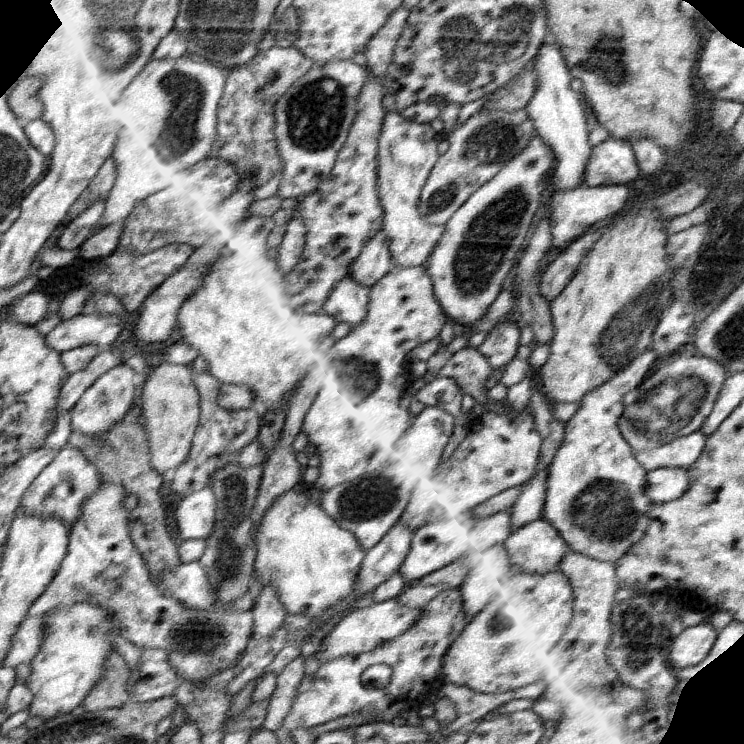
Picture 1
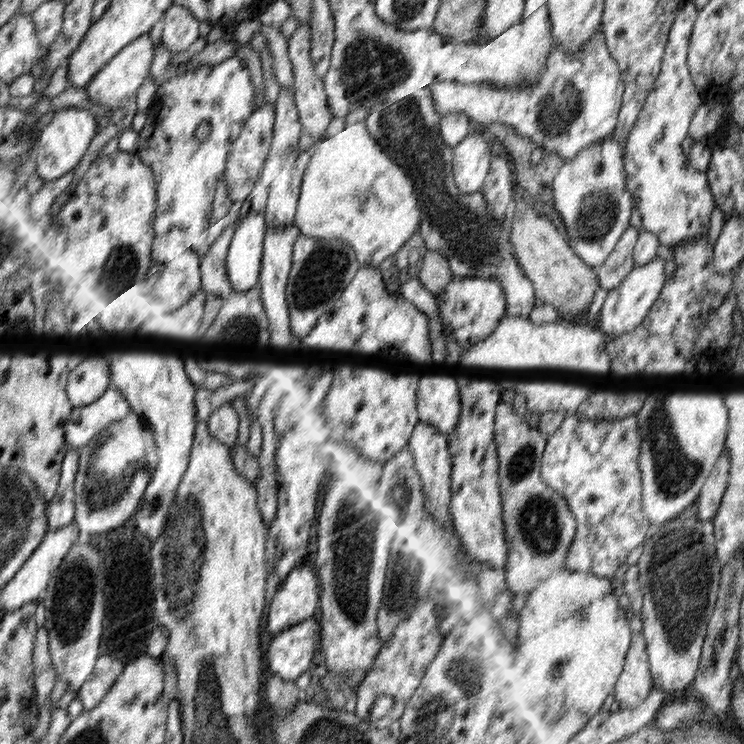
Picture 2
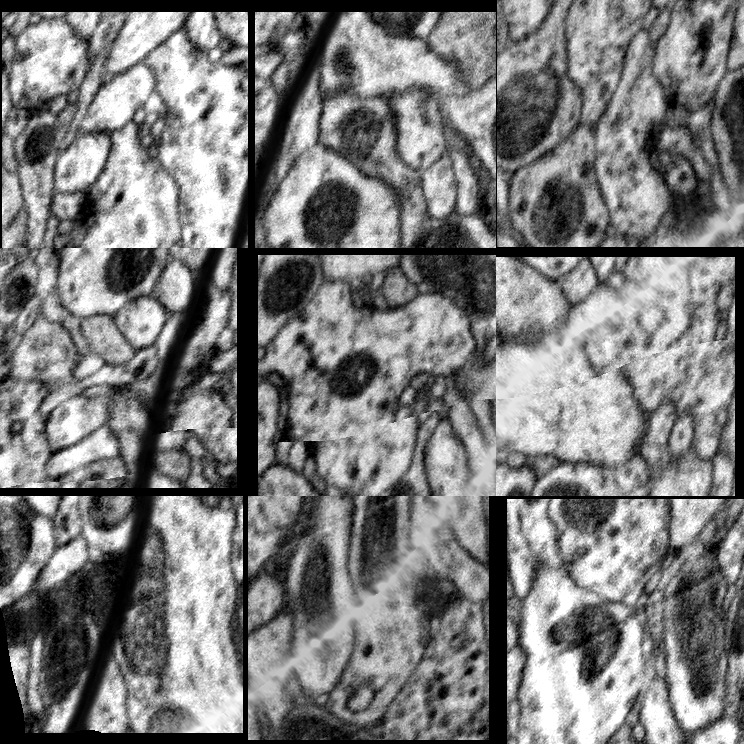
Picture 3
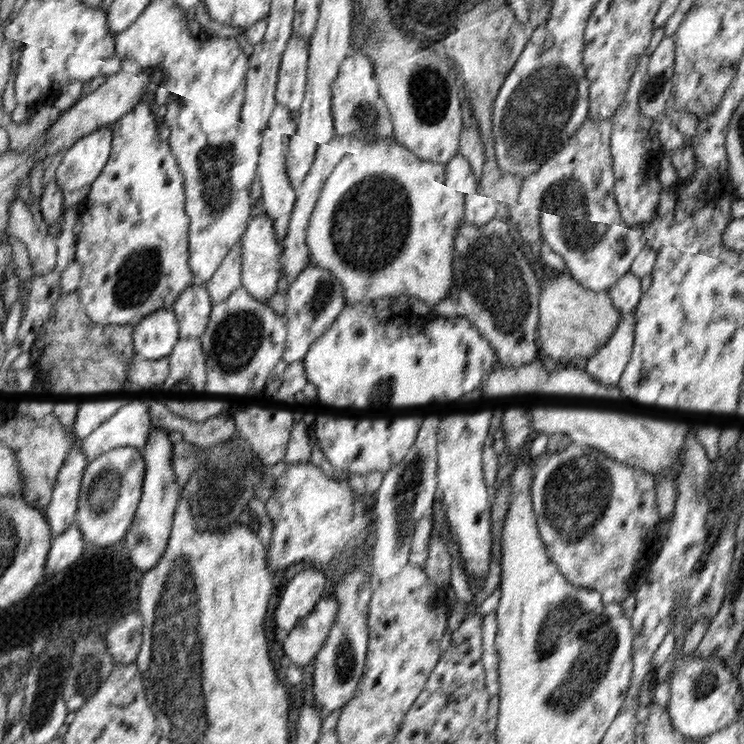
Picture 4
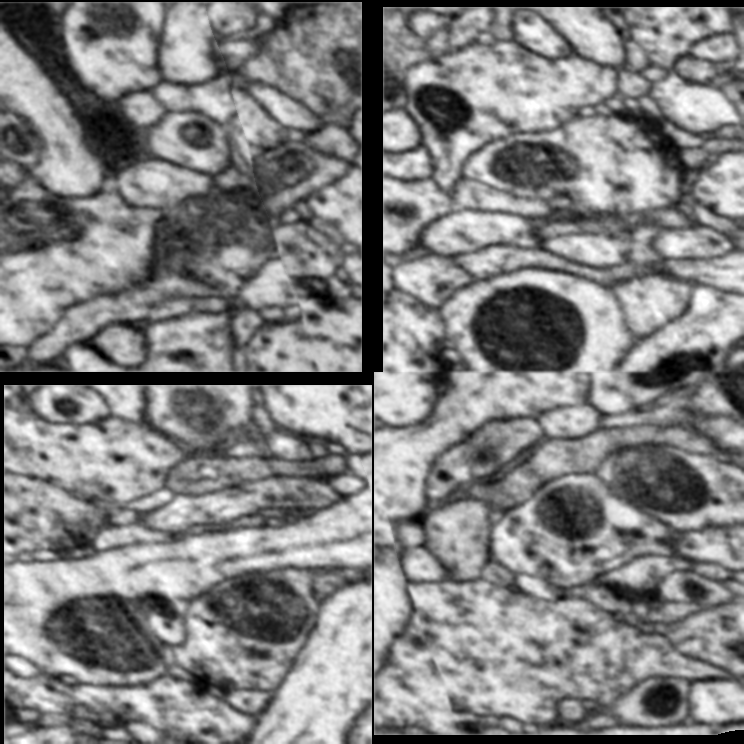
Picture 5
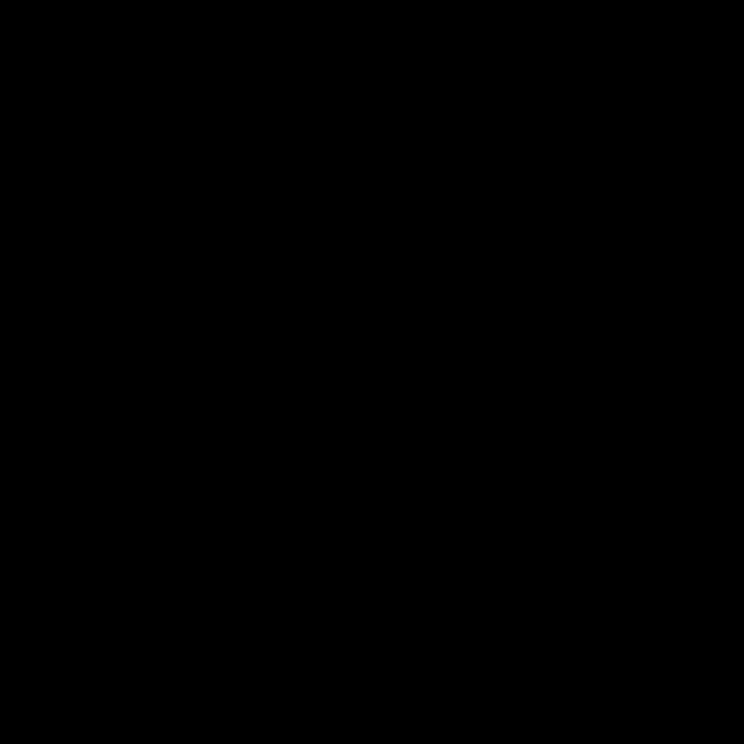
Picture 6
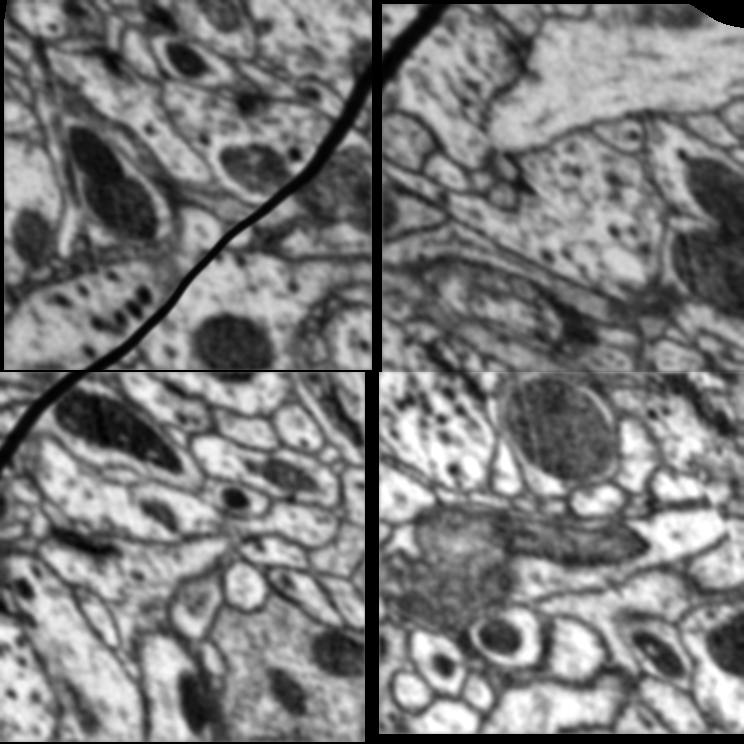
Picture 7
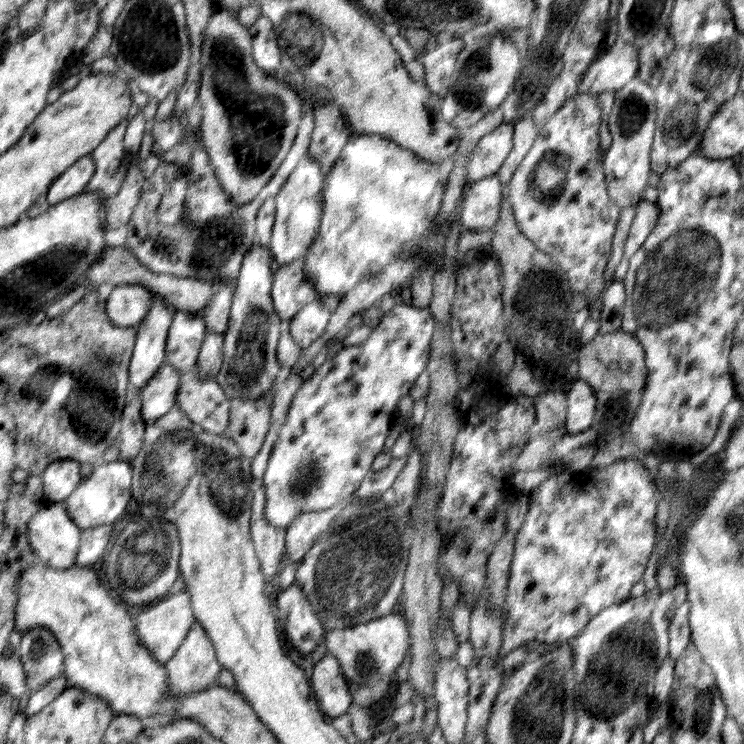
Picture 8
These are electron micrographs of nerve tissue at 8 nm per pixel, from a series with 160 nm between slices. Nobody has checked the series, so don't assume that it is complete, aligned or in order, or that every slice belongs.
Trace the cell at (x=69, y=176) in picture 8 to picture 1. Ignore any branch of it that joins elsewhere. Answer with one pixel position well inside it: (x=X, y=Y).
(x=509, y=737)

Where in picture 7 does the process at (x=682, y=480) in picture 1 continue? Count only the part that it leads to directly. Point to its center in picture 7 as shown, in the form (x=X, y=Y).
(x=304, y=587)

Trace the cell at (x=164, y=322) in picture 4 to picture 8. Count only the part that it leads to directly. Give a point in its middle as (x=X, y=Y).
(x=128, y=305)

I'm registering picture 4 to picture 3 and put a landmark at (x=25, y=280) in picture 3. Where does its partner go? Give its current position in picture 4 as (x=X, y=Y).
(x=44, y=288)

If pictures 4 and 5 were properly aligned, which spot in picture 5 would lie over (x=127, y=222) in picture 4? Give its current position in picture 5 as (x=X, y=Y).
(x=496, y=86)

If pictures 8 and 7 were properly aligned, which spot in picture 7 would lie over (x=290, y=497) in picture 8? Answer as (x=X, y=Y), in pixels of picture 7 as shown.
(x=482, y=478)

